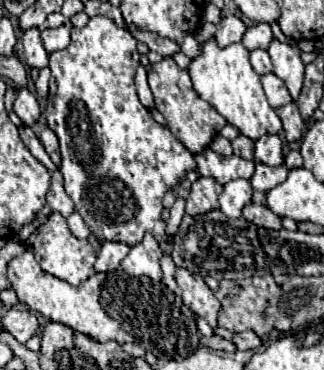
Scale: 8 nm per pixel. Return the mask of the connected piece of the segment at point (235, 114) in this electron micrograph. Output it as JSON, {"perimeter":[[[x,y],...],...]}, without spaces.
{"perimeter":[[[210,39],[202,43],[202,55],[190,63],[188,73],[192,77],[196,93],[204,101],[208,101],[232,127],[236,127],[240,135],[246,135],[248,139],[258,141],[266,133],[278,135],[282,131],[282,123],[276,111],[268,105],[266,95],[262,91],[260,75],[252,69],[248,55],[250,53],[242,43],[232,43],[220,49],[216,41]]]}

